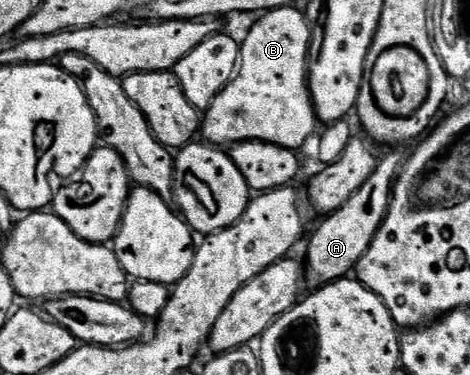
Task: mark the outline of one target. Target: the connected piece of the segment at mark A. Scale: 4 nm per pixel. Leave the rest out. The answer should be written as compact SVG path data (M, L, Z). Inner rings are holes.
M381 158L370 181L366 181L366 185L362 185L362 189L358 189L358 193L354 193L354 197L350 197L350 201L342 205L342 209L333 211L320 221L320 228L313 233L312 240L311 235L307 240L308 263L306 259L307 274L311 278L313 275L317 284L337 283L340 279L349 278L359 268L376 234L382 229L388 206L392 203L392 192L397 178L398 163L392 159Z

